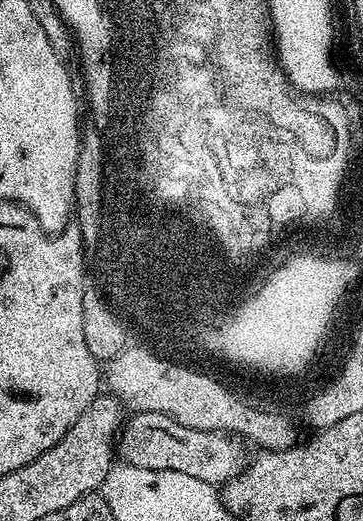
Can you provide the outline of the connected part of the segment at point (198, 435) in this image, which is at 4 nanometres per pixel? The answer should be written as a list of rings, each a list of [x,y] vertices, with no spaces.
[[[149,411],[137,412],[126,417],[115,442],[120,461],[130,462],[132,466],[139,468],[183,472],[186,476],[195,476],[195,480],[203,480],[218,488],[245,470],[245,449],[246,443],[232,434],[189,428],[179,424],[171,416]]]

